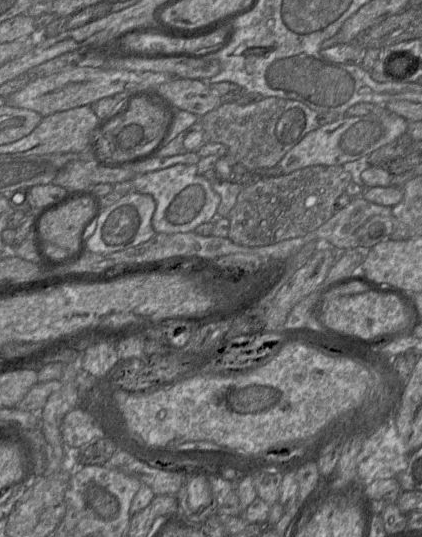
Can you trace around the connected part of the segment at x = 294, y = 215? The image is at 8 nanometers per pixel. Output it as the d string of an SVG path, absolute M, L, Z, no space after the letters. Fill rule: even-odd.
M315 165L289 174L262 178L245 186L237 196L228 219L228 239L235 244L257 247L304 236L316 230L334 214L334 203L351 182L342 165Z

